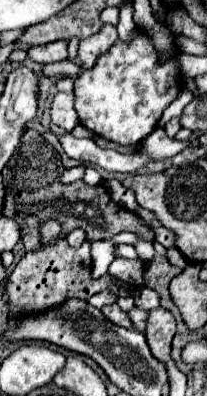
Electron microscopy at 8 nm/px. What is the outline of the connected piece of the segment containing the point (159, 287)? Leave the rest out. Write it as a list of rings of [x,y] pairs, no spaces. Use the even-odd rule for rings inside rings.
[[[156,253],[156,255],[146,263],[146,267],[144,267],[144,285],[146,285],[148,289],[154,289],[154,291],[160,295],[160,305],[162,305],[164,309],[168,309],[168,311],[174,315],[176,321],[182,319],[182,317],[180,317],[176,305],[174,305],[172,299],[170,299],[169,284],[178,273],[182,273],[182,269],[170,265],[170,263],[164,259],[164,255],[158,255],[158,253]]]

